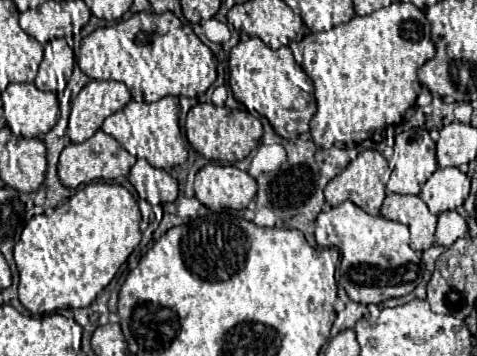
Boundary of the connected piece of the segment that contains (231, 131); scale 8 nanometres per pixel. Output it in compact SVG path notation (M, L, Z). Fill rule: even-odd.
M204 102L190 108L188 118L186 118L186 136L188 136L190 146L206 160L214 160L222 164L236 164L244 160L260 144L262 122L254 118L250 112L230 110L226 106L218 108L210 102Z

